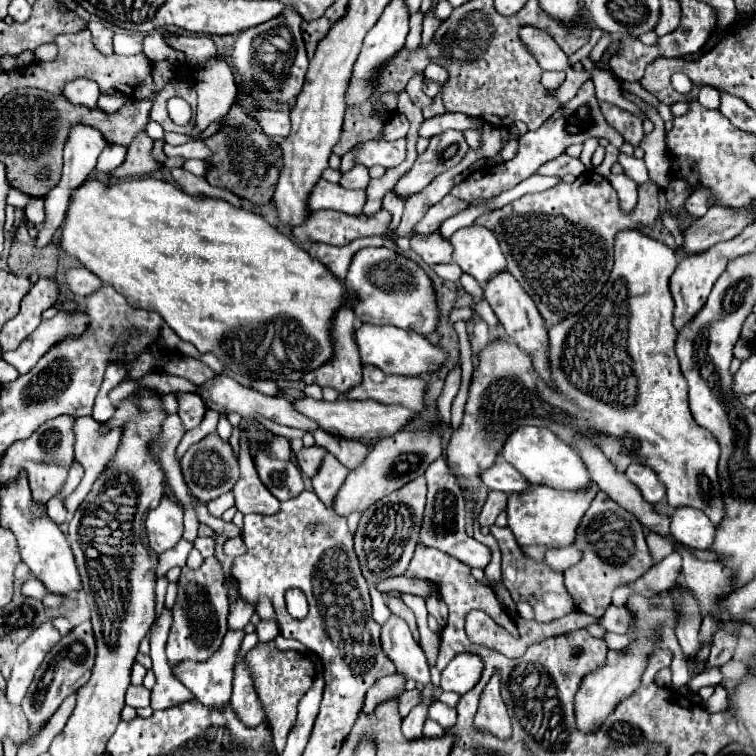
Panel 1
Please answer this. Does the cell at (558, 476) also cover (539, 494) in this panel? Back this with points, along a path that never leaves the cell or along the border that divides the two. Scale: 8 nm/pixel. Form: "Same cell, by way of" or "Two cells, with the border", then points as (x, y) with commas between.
Two cells, with the border (529, 483), (533, 483), (534, 485), (548, 485), (549, 487), (553, 487), (554, 489), (577, 491), (588, 488), (589, 484), (592, 481)

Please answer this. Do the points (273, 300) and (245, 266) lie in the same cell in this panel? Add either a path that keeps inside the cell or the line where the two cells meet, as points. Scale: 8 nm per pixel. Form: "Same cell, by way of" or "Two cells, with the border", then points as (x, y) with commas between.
Same cell, by way of (262, 279)

